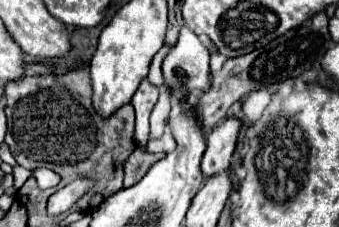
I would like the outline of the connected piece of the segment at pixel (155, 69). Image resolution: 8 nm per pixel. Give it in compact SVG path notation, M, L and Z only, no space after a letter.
M164 44L162 48L158 51L158 53L154 56L152 63L149 68L148 80L152 85L161 88L164 84L163 76L162 76L162 61L165 56L169 53L171 47L167 44Z

